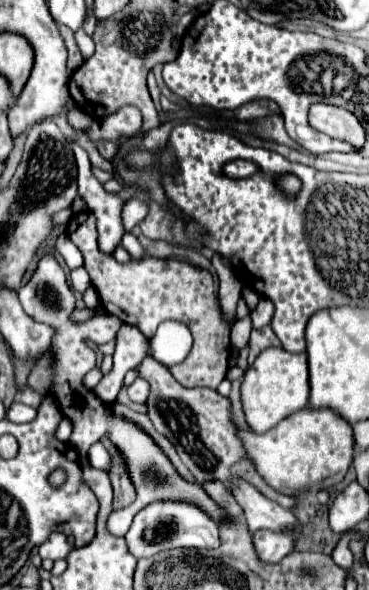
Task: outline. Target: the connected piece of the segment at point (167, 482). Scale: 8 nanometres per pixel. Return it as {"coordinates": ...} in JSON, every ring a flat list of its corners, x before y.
{"coordinates":[[42,250,38,266,32,274,32,280,28,280,28,284,24,284,18,290,18,298,20,298,24,312,30,318,54,328,54,342,50,344,52,358,54,358,54,362,52,362,52,382,46,388,46,394,52,396,58,402,62,416,72,422,70,446,76,448,79,458,85,459,90,446,106,435,110,438,110,442,118,448,118,452,122,454,124,464,128,468,128,476,130,476,130,482,134,484,136,498,128,508,122,508,122,510,110,514,108,530,114,536,124,536,126,530,132,524,132,518,138,514,138,510,142,510,150,502,158,502,158,500,194,502,194,506,198,504,198,508,206,510,206,514,210,514,210,518,214,518,216,524,232,522,234,518,230,514,226,514,212,498,208,498,202,484,188,482,176,472,170,458,162,452,162,448,154,442,154,438,150,434,146,434,132,420,118,416,102,398,98,398,92,390,88,390,84,386,84,374,90,372,96,366,96,354,94,354,92,348,88,348,86,340,90,340,94,344,106,344,106,342,116,338,116,330,120,328,122,322,118,318,110,316,110,314,104,314,104,316,98,316,98,318,92,318,92,320,86,320,86,322,74,322,70,318,70,314,74,312,74,294,72,294,72,290,66,282,64,270,60,268,52,250]]}

